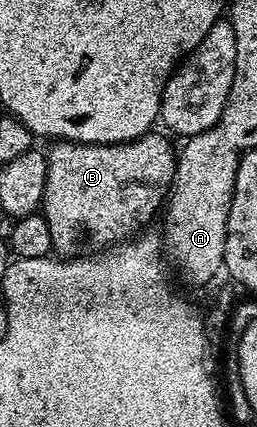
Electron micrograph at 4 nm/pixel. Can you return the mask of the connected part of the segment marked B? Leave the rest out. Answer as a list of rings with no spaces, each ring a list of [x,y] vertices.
[[[164,134],[141,135],[126,143],[71,143],[57,141],[48,148],[46,161],[45,195],[41,198],[40,214],[51,229],[53,251],[61,257],[78,254],[77,246],[85,235],[94,243],[94,248],[116,245],[136,236],[146,226],[145,222],[162,208],[172,186],[173,176],[177,174],[178,152],[164,139]]]

